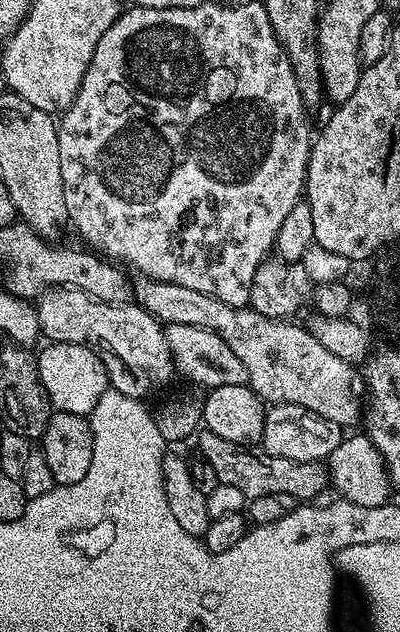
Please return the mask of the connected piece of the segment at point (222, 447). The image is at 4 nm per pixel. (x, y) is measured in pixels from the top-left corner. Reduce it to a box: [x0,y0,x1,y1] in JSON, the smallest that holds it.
[198,430,329,502]

